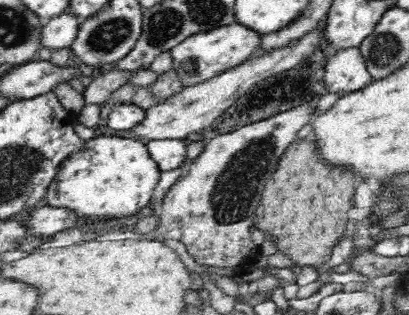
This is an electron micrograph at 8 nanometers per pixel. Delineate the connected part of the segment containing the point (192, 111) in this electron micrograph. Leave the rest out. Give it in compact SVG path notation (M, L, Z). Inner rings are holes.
M317 24L314 28L307 30L302 36L299 36L296 40L291 40L284 46L261 50L246 63L225 70L223 73L195 85L184 86L181 93L173 95L161 104L148 109L145 121L141 125L127 130L127 132L135 135L135 138L142 139L145 143L154 139L179 138L183 140L189 133L209 127L229 107L233 107L239 97L249 93L259 81L275 77L279 73L283 74L285 71L293 69L295 65L312 57L319 58L322 52L328 48L327 43L329 43L329 36L325 31L325 25Z

